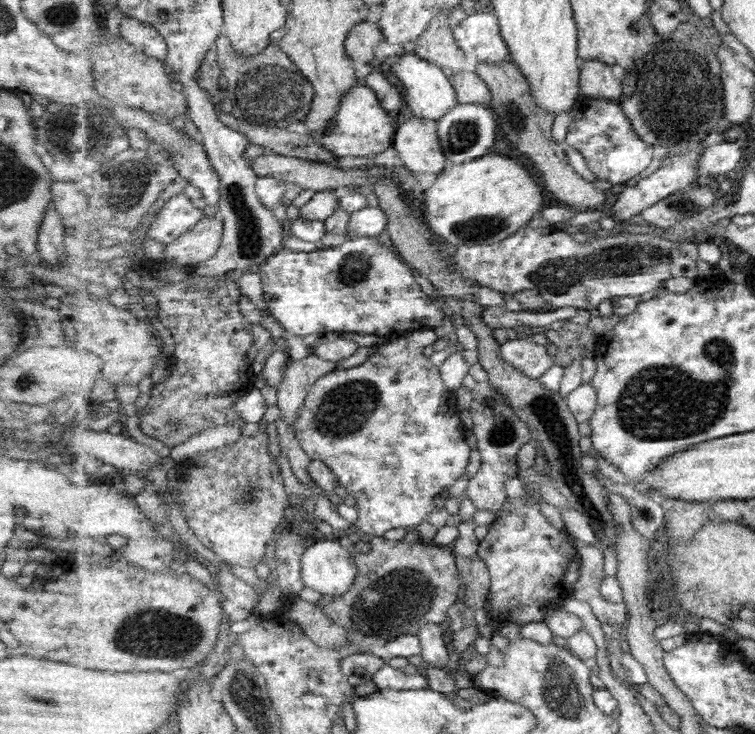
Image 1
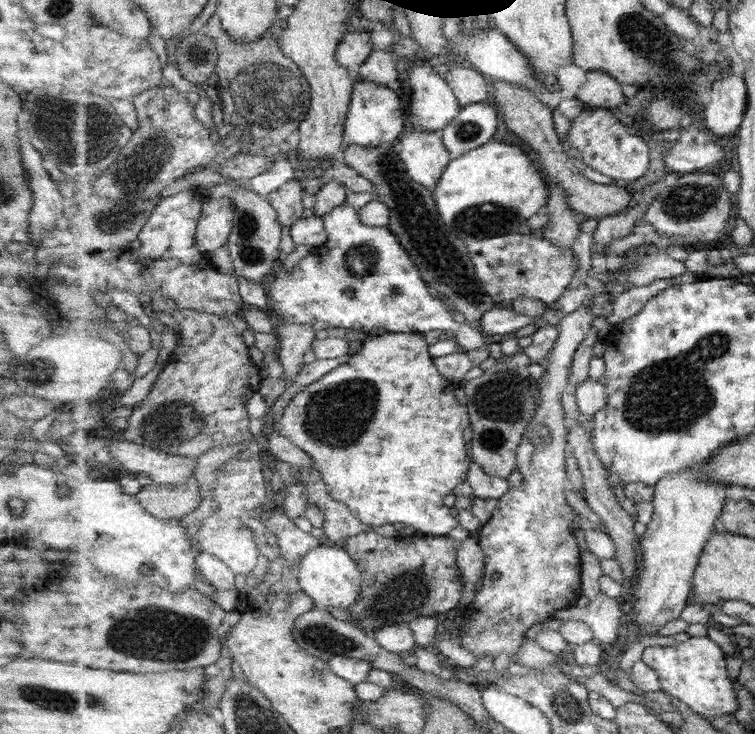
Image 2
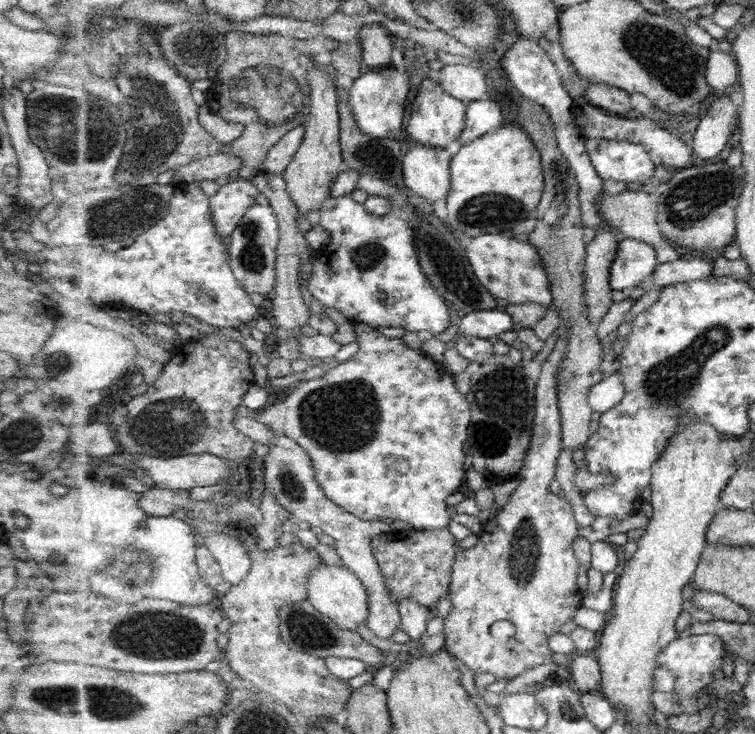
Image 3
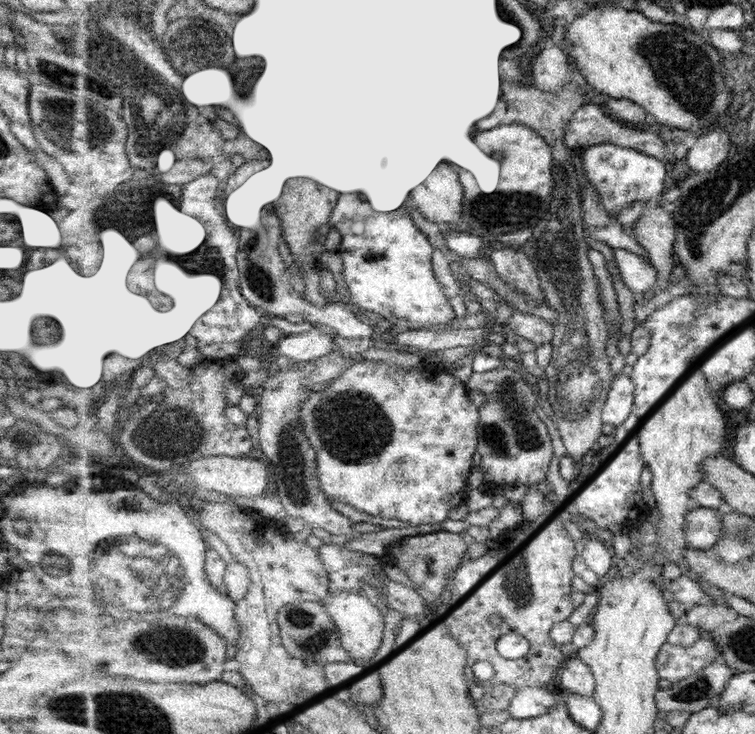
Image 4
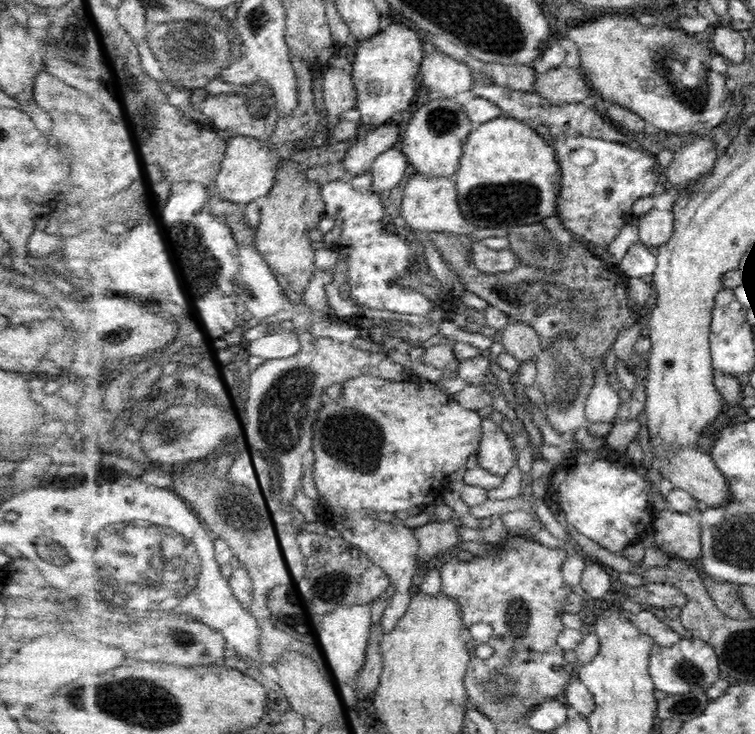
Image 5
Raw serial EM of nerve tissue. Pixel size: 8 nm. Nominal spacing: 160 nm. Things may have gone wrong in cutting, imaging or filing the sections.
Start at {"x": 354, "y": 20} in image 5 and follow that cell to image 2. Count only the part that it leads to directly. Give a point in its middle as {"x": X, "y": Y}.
{"x": 381, "y": 68}

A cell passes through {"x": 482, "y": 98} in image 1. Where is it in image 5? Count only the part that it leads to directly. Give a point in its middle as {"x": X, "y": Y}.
{"x": 440, "y": 74}

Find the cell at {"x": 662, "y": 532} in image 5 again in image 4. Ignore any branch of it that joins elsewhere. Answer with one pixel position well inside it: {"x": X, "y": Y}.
{"x": 703, "y": 527}

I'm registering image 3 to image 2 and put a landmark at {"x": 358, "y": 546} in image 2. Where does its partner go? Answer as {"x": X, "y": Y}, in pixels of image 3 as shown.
{"x": 358, "y": 546}

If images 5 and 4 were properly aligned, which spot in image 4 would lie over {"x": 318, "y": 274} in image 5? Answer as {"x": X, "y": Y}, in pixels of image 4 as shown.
{"x": 333, "y": 274}

